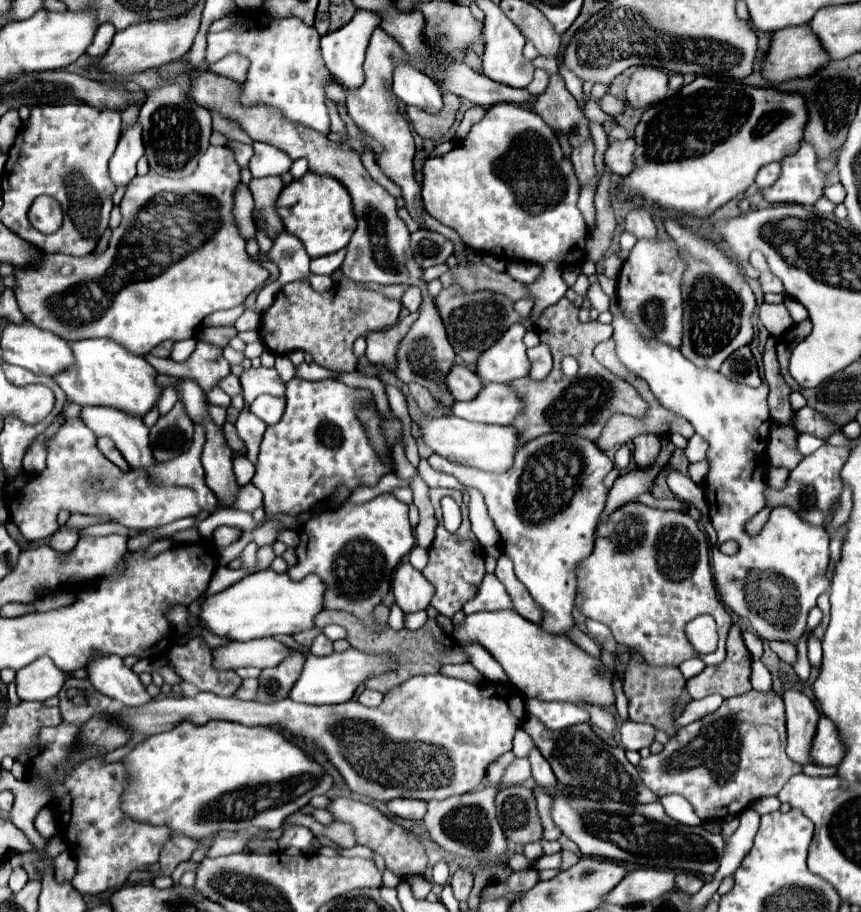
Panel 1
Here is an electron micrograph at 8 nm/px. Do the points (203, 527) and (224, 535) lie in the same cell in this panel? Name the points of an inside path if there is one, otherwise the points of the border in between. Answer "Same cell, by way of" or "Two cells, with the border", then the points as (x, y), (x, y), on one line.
Two cells, with the border (213, 540), (214, 533), (218, 526), (226, 525), (229, 527), (239, 528), (242, 531)

